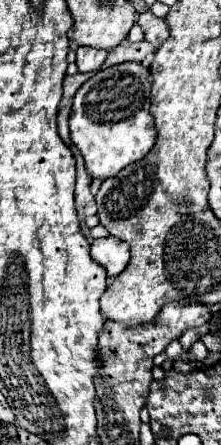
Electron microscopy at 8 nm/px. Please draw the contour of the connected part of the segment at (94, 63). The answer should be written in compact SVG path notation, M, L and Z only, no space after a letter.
M78 47L78 59L76 65L82 73L86 71L98 71L102 67L102 63L106 61L108 51L104 49L94 49L94 47Z

